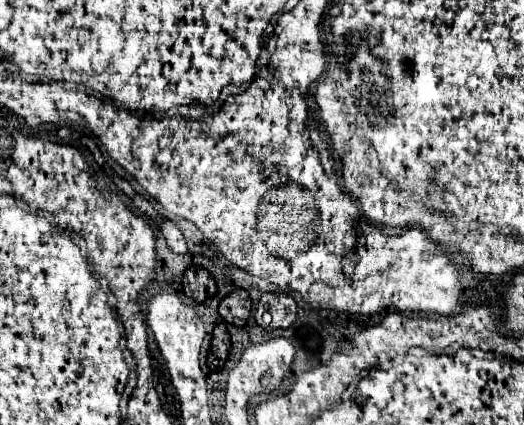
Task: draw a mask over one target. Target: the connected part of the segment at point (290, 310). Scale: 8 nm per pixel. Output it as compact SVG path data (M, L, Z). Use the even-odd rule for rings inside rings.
M265 294L261 300L259 300L259 306L257 306L257 312L255 312L255 320L265 328L265 330L275 330L275 328L287 328L293 324L297 316L297 304L291 296L287 294ZM263 312L269 312L273 316L271 324L263 324L261 322L261 314Z

